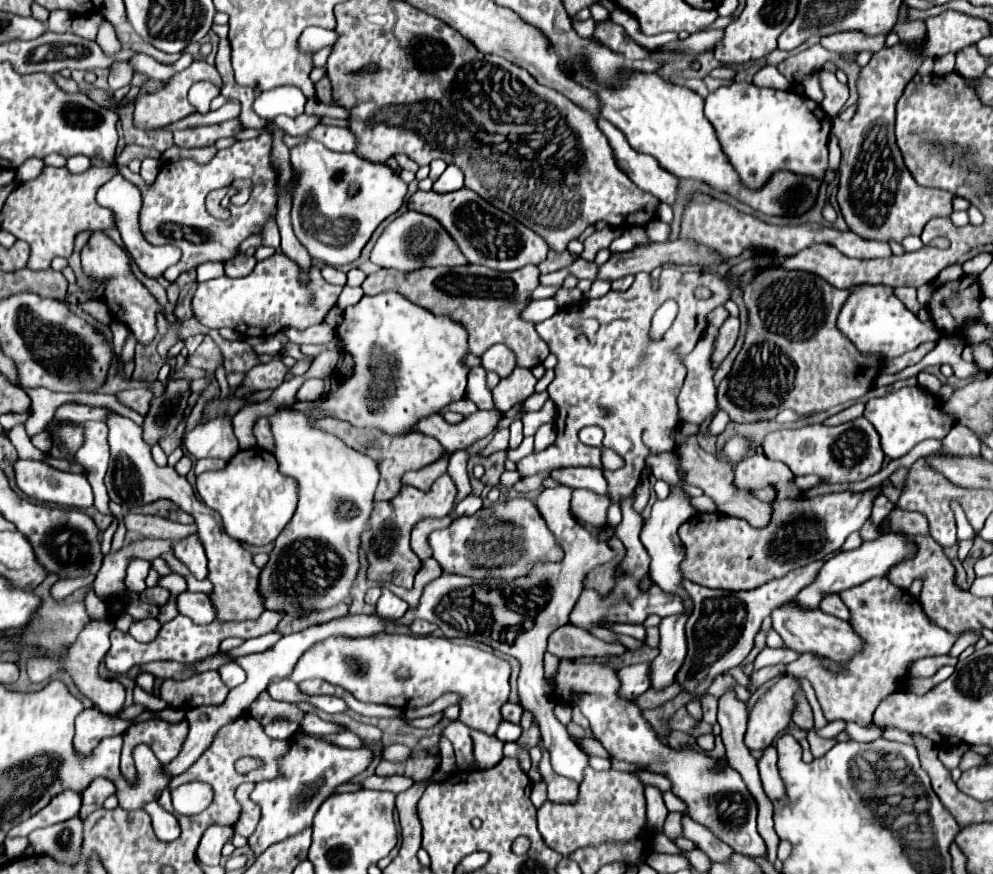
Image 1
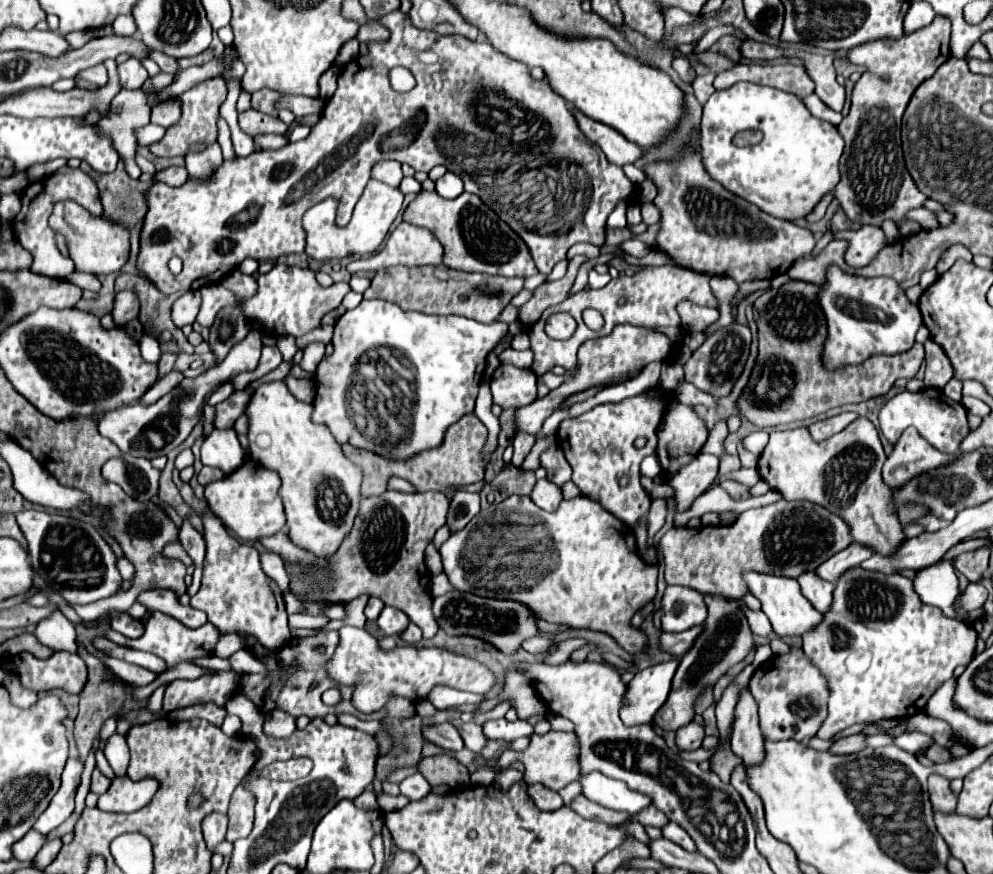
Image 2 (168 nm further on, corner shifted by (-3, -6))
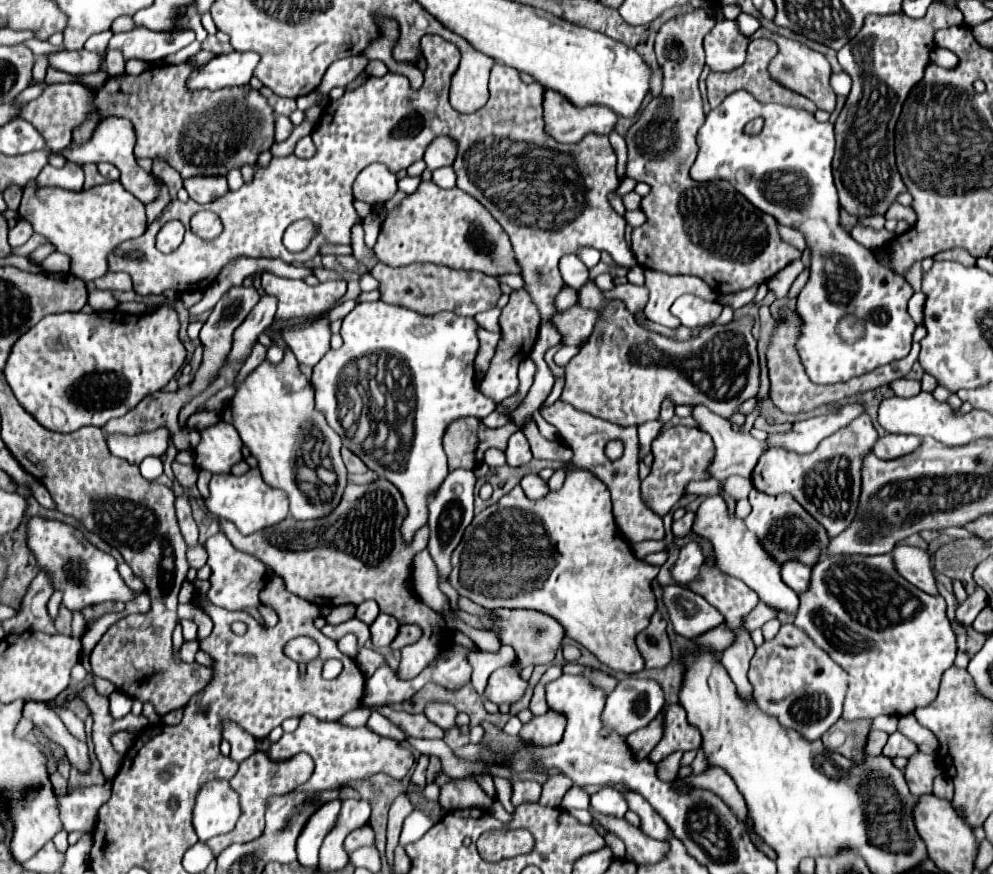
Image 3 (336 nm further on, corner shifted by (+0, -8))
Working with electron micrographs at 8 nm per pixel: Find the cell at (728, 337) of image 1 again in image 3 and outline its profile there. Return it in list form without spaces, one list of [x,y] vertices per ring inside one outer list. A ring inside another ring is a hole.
[[[592,279],[578,291],[578,299],[584,307],[604,307],[604,311],[600,311],[600,319],[596,319],[596,331],[592,331],[588,343],[564,367],[566,385],[560,399],[574,405],[576,409],[628,427],[658,419],[664,399],[670,399],[674,405],[706,405],[710,411],[730,419],[746,399],[756,397],[760,389],[760,363],[756,339],[752,337],[752,317],[742,317],[738,321],[730,321],[728,325],[704,327],[698,337],[678,341],[666,335],[662,339],[662,333],[640,327],[634,321],[634,315],[624,307],[624,301],[606,299]]]

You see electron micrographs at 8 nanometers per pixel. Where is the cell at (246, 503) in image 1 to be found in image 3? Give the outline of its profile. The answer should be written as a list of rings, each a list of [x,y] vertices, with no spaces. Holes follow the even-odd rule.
[[[250,469],[240,477],[232,473],[212,475],[210,499],[206,501],[206,507],[216,517],[224,517],[232,521],[242,535],[250,535],[260,529],[272,527],[288,517],[288,499],[284,499],[284,491],[276,491],[274,487],[268,487],[268,483],[264,483],[260,475],[260,469]]]

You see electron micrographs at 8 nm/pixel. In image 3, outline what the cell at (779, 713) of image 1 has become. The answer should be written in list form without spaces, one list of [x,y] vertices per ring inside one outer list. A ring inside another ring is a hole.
[[[794,623],[782,625],[774,639],[756,647],[748,681],[754,687],[754,701],[762,711],[774,715],[782,727],[800,731],[810,741],[820,739],[840,719],[848,689],[848,673]]]

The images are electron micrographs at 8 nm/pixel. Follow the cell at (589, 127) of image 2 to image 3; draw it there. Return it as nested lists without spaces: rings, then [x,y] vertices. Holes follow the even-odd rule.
[[[544,89],[544,129],[560,143],[576,143],[586,133],[596,131],[608,135],[616,125],[616,113],[608,111],[608,107],[572,107],[564,95],[552,89]]]

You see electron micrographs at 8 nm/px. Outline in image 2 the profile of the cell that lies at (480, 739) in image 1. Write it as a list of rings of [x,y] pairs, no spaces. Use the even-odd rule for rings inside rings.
[[[455,719],[451,721],[457,729],[461,729],[461,737],[465,741],[465,747],[473,753],[481,753],[483,747],[487,745],[487,737],[483,733],[483,727],[477,725],[475,721],[469,721],[469,723],[461,723],[461,719]]]

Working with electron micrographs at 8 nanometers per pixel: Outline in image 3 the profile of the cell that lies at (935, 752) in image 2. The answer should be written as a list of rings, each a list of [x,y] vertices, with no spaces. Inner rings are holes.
[[[896,731],[896,733],[890,735],[890,739],[888,739],[888,743],[886,743],[886,747],[884,747],[882,753],[886,757],[896,757],[896,755],[910,757],[914,751],[916,751],[916,745],[910,739],[906,739],[902,733]]]

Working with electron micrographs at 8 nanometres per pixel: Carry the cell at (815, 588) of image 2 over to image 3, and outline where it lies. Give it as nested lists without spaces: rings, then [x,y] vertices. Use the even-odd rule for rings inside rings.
[[[788,561],[782,565],[782,581],[792,587],[796,593],[808,589],[810,581],[810,567],[800,561]]]

